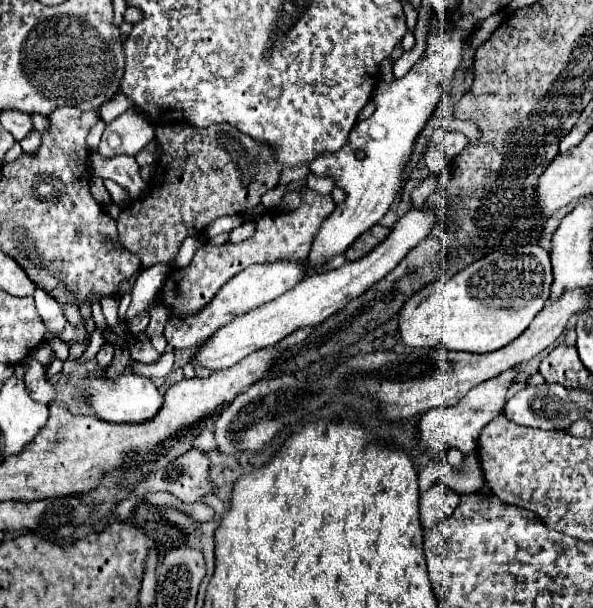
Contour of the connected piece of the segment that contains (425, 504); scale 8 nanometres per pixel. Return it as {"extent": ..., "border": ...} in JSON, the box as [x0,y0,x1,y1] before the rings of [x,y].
{"extent":[420,486,460,528],"border":[[[434,486],[420,494],[420,522],[422,528],[438,526],[438,522],[450,518],[460,502],[460,494],[446,490],[444,486]]]}

